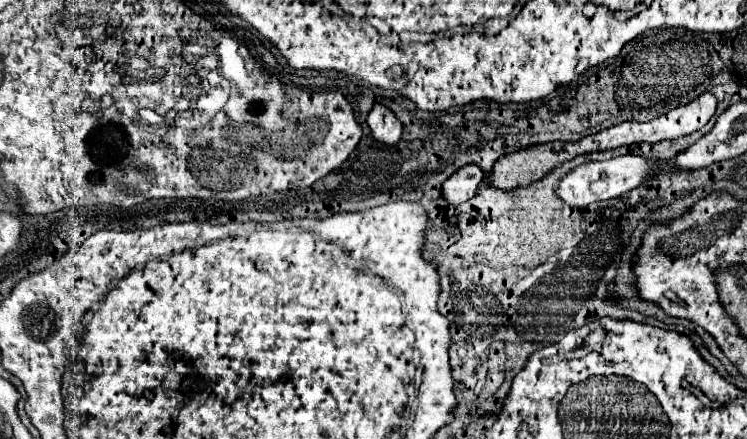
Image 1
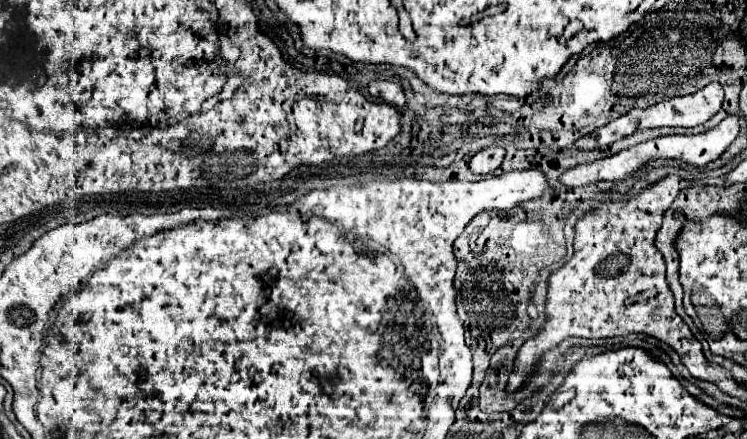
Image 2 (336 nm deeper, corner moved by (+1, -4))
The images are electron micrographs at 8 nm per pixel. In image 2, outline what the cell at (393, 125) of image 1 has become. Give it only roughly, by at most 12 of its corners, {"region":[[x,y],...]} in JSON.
{"region":[[372,81],[368,93],[404,107],[404,89],[396,81]]}

